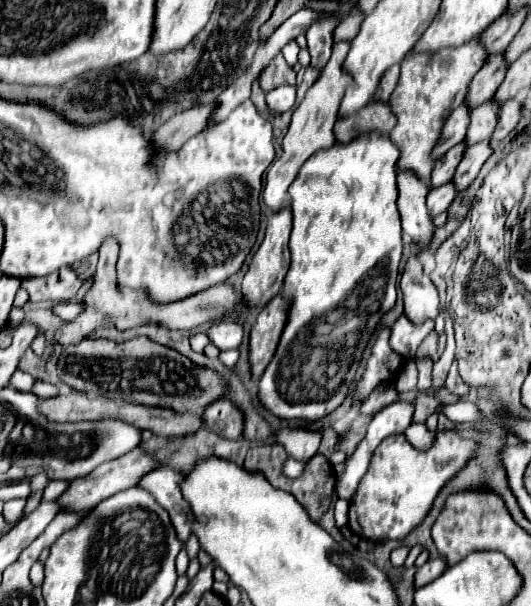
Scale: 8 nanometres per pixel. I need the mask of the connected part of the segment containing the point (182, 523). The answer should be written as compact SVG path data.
M165 466L165 468L147 472L139 480L137 486L147 490L157 500L157 504L161 504L169 512L171 522L177 532L177 538L181 542L187 542L187 538L191 536L193 514L189 514L189 504L181 496L179 482L181 482L181 474L177 474Z

